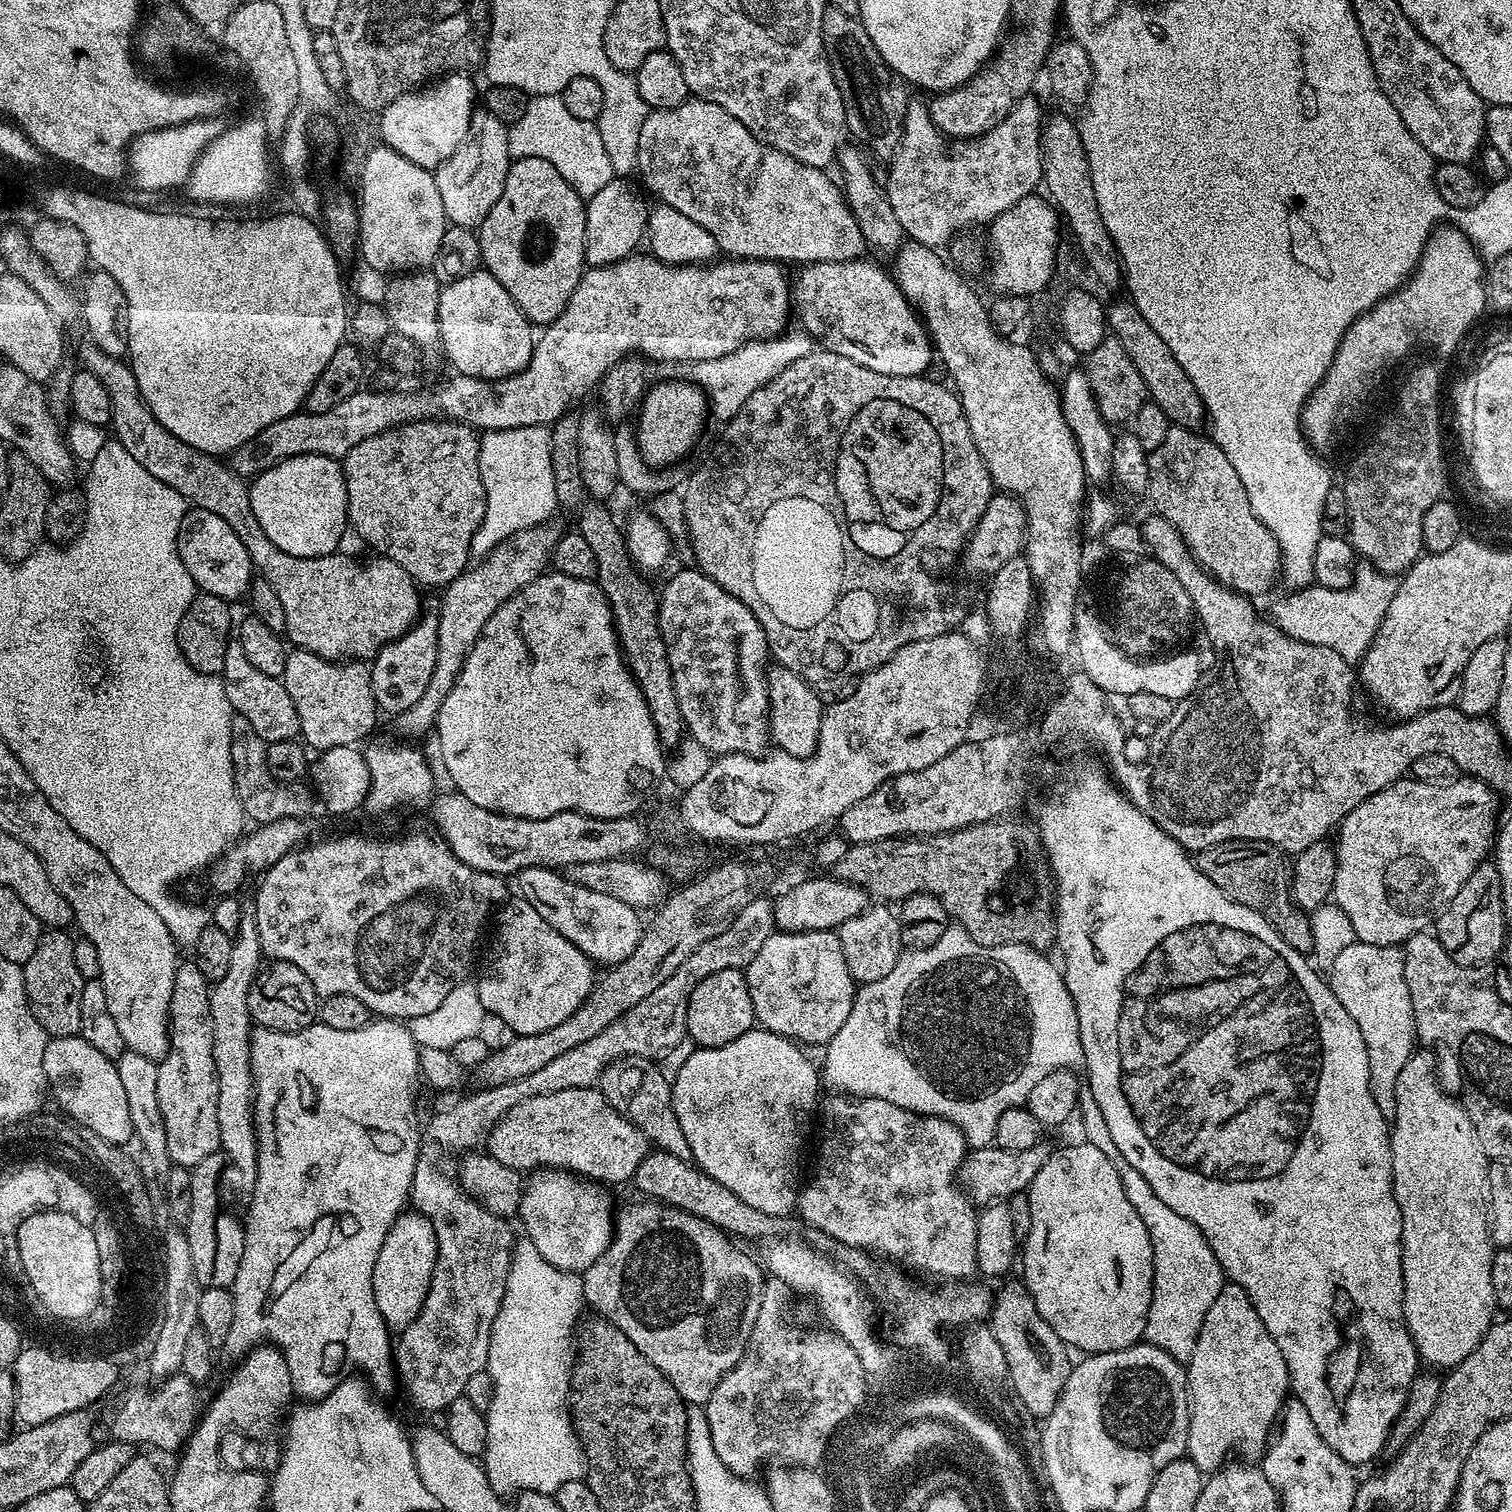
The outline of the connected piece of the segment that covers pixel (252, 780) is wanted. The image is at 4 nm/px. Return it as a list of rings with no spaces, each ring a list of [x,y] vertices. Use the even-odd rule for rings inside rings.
[[[233,715],[230,726],[230,758],[234,766],[234,790],[244,808],[244,815],[253,825],[259,826],[270,822],[282,822],[286,818],[295,820],[307,817],[314,804],[314,792],[307,783],[288,783],[279,781],[267,765],[268,744],[258,734],[246,718]]]

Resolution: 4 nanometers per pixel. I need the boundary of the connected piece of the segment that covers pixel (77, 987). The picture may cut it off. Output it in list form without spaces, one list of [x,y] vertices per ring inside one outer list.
[[[64,930],[45,931],[38,942],[38,950],[34,950],[22,966],[32,1016],[38,1018],[38,1026],[42,1026],[42,1030],[52,1038],[77,1035],[82,1022],[82,990],[86,982],[82,974],[78,974],[74,962],[74,940],[68,934]]]

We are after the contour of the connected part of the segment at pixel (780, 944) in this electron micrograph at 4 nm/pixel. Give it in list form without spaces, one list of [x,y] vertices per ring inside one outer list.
[[[773,931],[766,942],[762,942],[762,950],[754,954],[754,962],[746,969],[750,1002],[754,1006],[755,1023],[761,1029],[784,1036],[787,1040],[808,1044],[827,1045],[828,1041],[842,1030],[842,1022],[850,1018],[850,1010],[854,1006],[854,998],[858,985],[846,966],[846,958],[842,954],[842,942],[835,931],[827,932],[782,932]]]

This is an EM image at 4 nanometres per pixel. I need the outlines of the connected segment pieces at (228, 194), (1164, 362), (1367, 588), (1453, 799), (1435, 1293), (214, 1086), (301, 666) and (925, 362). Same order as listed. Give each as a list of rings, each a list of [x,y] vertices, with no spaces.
[[[240,118],[236,125],[228,126],[221,137],[210,142],[197,158],[192,173],[188,176],[186,190],[189,196],[200,204],[252,204],[268,192],[272,184],[272,168],[268,165],[268,143],[270,137],[264,128],[263,119]]]
[[[1123,299],[1107,305],[1107,331],[1115,336],[1118,342],[1122,342],[1122,350],[1130,354],[1130,362],[1134,362],[1138,374],[1142,374],[1142,382],[1146,382],[1149,401],[1157,404],[1173,425],[1199,429],[1199,424],[1205,423],[1206,413],[1198,390],[1194,390],[1194,382],[1186,378],[1186,370],[1182,370],[1182,366],[1178,366],[1178,358],[1170,354],[1170,346],[1166,346],[1166,342],[1162,342],[1162,338],[1154,334],[1154,326],[1150,326],[1150,322],[1142,318],[1131,299]]]
[[[1359,559],[1350,587],[1330,590],[1317,584],[1295,589],[1276,601],[1270,618],[1276,627],[1294,640],[1310,642],[1335,650],[1351,664],[1363,659],[1370,642],[1375,638],[1386,611],[1397,593],[1399,579],[1391,573],[1378,571],[1369,560]]]
[[[1467,774],[1461,775],[1455,780],[1431,784],[1425,780],[1413,780],[1411,778],[1401,778],[1390,786],[1378,790],[1366,802],[1362,802],[1350,814],[1346,814],[1338,825],[1335,833],[1334,847],[1336,849],[1336,881],[1332,887],[1331,899],[1350,918],[1350,926],[1354,926],[1354,934],[1357,941],[1362,944],[1373,944],[1374,946],[1403,945],[1405,940],[1412,937],[1415,932],[1423,932],[1433,923],[1434,917],[1439,913],[1445,904],[1462,890],[1462,882],[1474,874],[1474,870],[1479,864],[1485,863],[1489,859],[1494,848],[1494,837],[1498,831],[1498,820],[1492,817],[1492,811],[1496,808],[1497,797],[1493,789],[1489,788],[1482,780],[1477,780]]]
[[[1428,1050],[1413,1051],[1411,1057],[1402,1066],[1402,1074],[1398,1074],[1396,1087],[1396,1117],[1390,1121],[1390,1135],[1392,1137],[1392,1189],[1394,1198],[1398,1202],[1398,1210],[1402,1214],[1402,1278],[1404,1279],[1404,1321],[1408,1327],[1410,1338],[1416,1344],[1416,1355],[1425,1365],[1433,1369],[1451,1370],[1466,1354],[1482,1342],[1488,1327],[1494,1323],[1494,1314],[1498,1309],[1494,1298],[1494,1286],[1490,1286],[1490,1266],[1494,1245],[1490,1231],[1490,1209],[1486,1203],[1486,1189],[1488,1187],[1489,1159],[1485,1156],[1482,1146],[1478,1142],[1478,1134],[1466,1114],[1463,1103],[1455,1096],[1449,1096],[1440,1084],[1436,1074],[1436,1059]]]
[[[194,962],[177,963],[174,990],[170,994],[168,1023],[168,1052],[159,1061],[157,1070],[158,1106],[161,1107],[162,1121],[165,1122],[169,1158],[173,1165],[190,1170],[202,1162],[202,1158],[210,1158],[210,1154],[222,1148],[218,1130],[218,1074],[214,1066],[214,1018],[210,1018],[210,982]]]
[[[293,647],[288,652],[282,679],[286,686],[286,694],[290,694],[290,702],[294,702],[294,710],[298,710],[300,736],[309,749],[323,750],[347,744],[356,746],[361,743],[359,740],[369,739],[367,736],[371,734],[372,727],[376,724],[378,709],[372,689],[372,670],[367,663],[359,660],[347,662],[323,660],[304,648]]]
[[[868,258],[844,262],[818,262],[806,264],[794,276],[794,312],[800,315],[803,331],[820,340],[825,349],[866,366],[878,374],[891,376],[923,376],[934,360],[934,345],[930,333],[922,323],[915,308],[904,297],[904,291],[887,271],[884,272]]]

